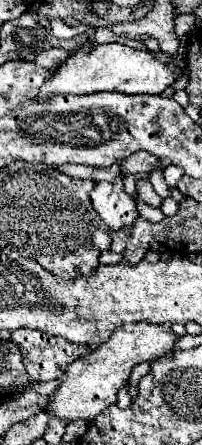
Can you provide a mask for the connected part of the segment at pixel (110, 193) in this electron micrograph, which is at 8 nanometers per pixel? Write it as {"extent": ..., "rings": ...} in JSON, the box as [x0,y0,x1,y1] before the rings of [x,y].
{"extent":[90,178,138,230],"rings":[[[122,178],[116,182],[100,182],[90,194],[94,210],[108,224],[110,230],[130,226],[138,218],[136,200],[124,190]]]}

